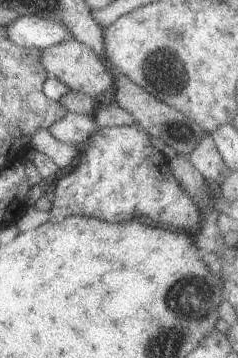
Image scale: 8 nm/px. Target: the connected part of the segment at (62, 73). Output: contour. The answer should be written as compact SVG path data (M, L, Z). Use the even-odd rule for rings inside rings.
M72 37L43 50L41 66L48 76L59 79L72 91L89 95L98 100L107 99L107 90L114 87L114 78L104 60L93 49L77 42Z

